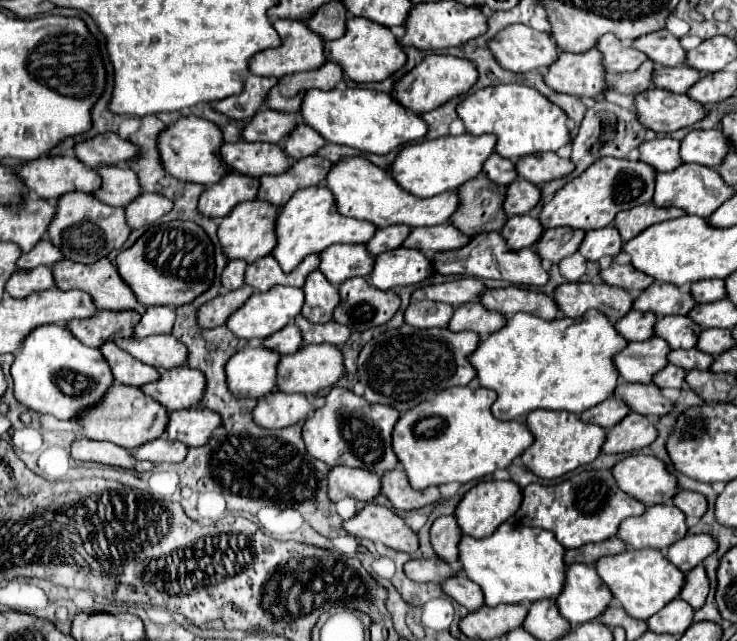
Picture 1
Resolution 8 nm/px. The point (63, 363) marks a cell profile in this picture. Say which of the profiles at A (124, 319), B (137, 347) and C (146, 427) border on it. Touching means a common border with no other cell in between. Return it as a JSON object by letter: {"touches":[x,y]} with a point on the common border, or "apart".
{"A":{"touches":[79,339]},"B":"apart","C":{"touches":[94,403]}}

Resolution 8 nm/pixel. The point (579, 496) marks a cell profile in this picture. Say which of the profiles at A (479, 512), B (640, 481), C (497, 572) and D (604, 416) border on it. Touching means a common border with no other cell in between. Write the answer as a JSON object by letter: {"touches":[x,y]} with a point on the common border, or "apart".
{"A":{"touches":[519,505]},"B":{"touches":[625,491]},"C":{"touches":[541,528]},"D":"apart"}

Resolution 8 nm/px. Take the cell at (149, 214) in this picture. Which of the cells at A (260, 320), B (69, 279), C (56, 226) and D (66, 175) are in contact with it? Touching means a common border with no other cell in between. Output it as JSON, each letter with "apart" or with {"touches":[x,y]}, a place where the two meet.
{"A":"apart","B":"apart","C":{"touches":[124,219]},"D":"apart"}

